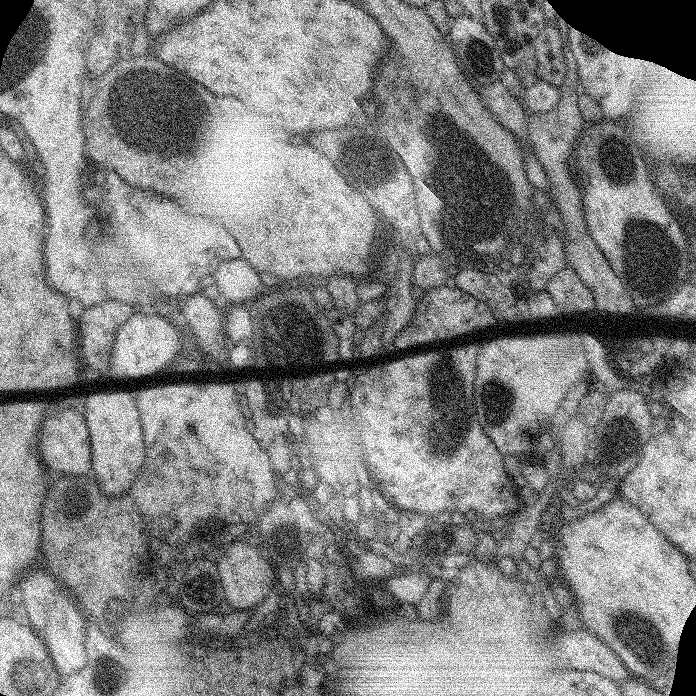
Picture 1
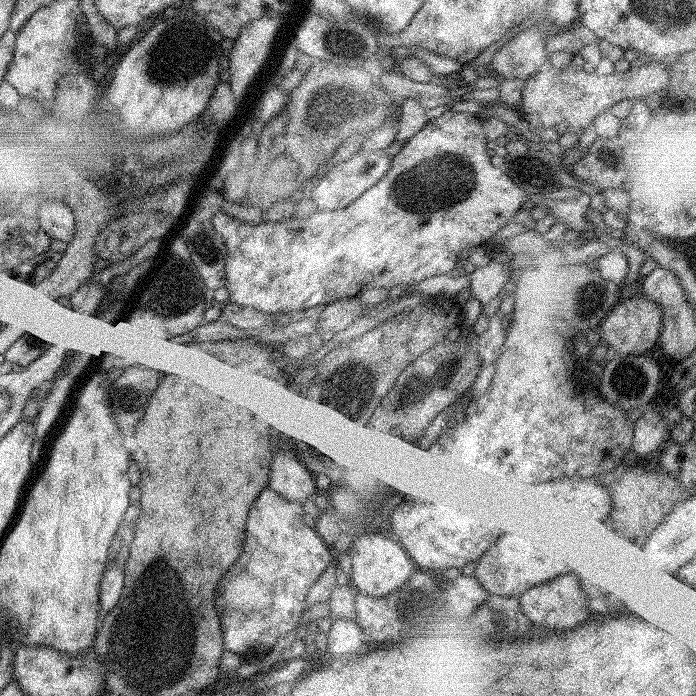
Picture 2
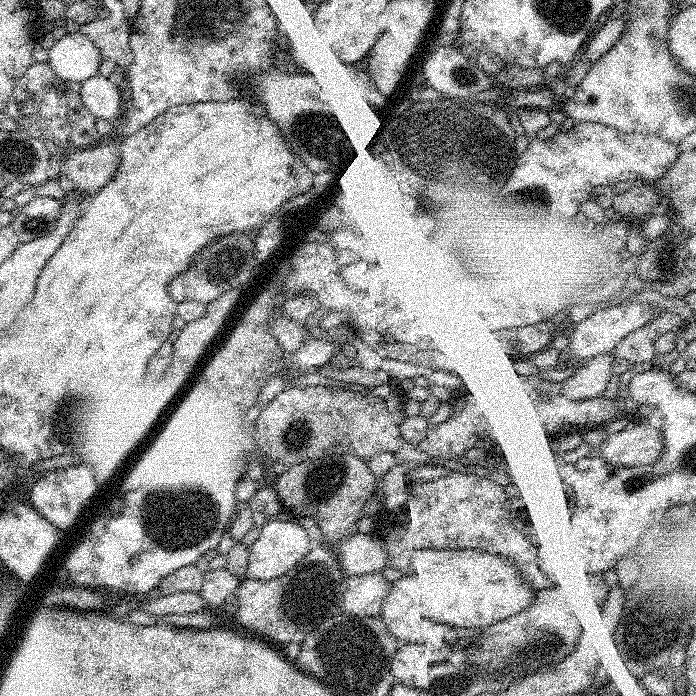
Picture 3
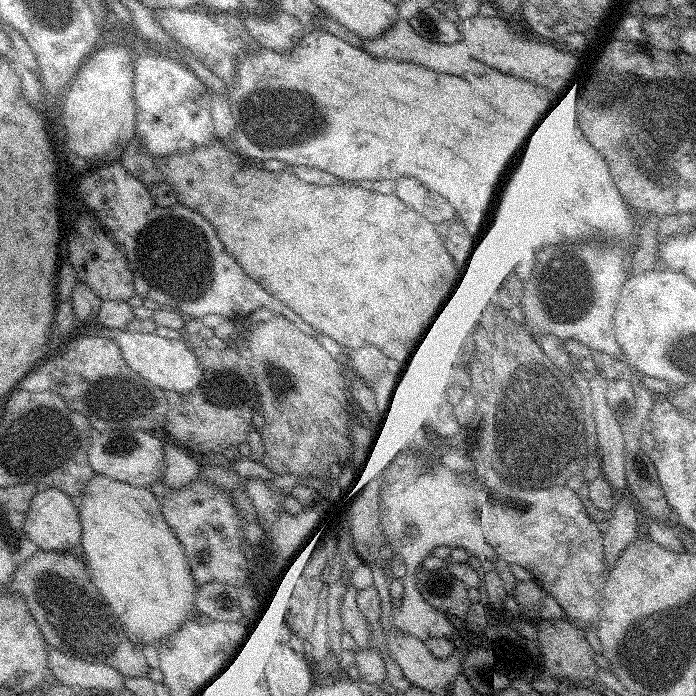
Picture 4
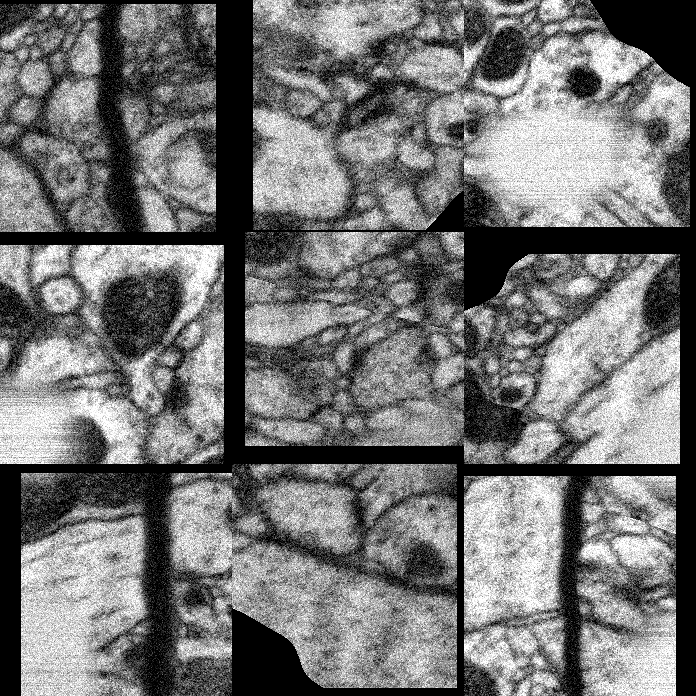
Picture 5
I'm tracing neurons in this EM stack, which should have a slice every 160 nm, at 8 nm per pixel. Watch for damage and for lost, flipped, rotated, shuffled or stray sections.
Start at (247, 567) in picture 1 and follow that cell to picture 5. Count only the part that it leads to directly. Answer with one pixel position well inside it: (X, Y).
(445, 68)

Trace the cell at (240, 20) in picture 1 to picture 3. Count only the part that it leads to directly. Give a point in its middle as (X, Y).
(62, 379)

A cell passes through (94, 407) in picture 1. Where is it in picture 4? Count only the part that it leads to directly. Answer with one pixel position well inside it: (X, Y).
(136, 568)

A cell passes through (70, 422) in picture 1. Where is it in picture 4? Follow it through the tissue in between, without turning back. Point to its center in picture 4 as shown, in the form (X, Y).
(51, 524)

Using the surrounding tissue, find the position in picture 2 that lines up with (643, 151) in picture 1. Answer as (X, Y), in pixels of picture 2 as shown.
(67, 116)

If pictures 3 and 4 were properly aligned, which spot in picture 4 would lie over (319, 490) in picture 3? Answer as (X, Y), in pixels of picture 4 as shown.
(230, 389)

